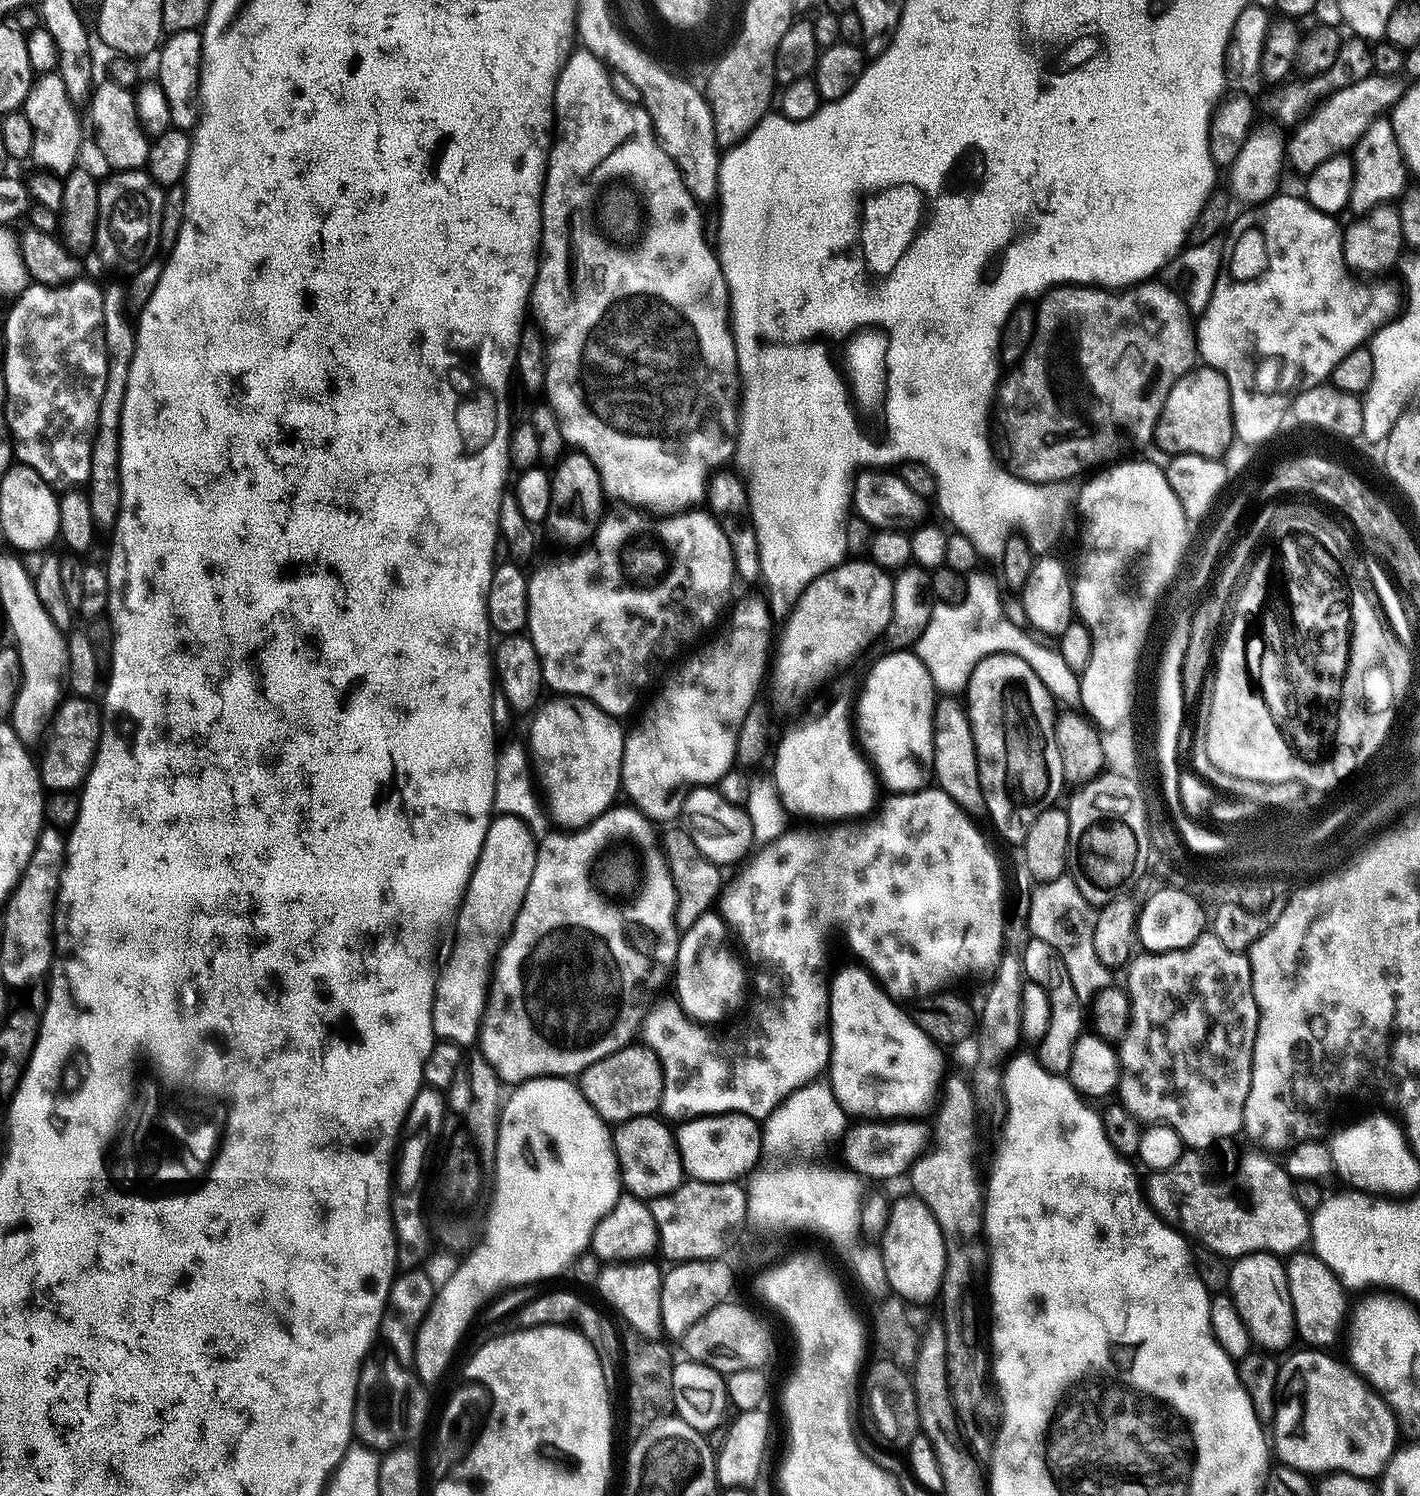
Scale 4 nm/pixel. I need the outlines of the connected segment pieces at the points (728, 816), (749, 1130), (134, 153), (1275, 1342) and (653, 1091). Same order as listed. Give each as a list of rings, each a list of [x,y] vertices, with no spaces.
[[[712,786],[693,788],[692,791],[688,793],[688,797],[684,800],[682,827],[684,831],[690,834],[690,838],[694,838],[694,846],[698,846],[698,850],[702,850],[702,854],[706,854],[706,858],[710,858],[710,862],[721,866],[736,864],[740,859],[743,861],[754,848],[754,829],[745,809],[741,807],[741,805],[726,802],[726,798],[722,798],[720,791]]]
[[[722,1112],[711,1116],[698,1116],[694,1120],[683,1121],[675,1129],[676,1145],[680,1151],[680,1160],[684,1163],[685,1173],[691,1179],[702,1182],[729,1182],[739,1181],[760,1160],[762,1153],[762,1128],[757,1117],[744,1116],[740,1112]]]
[[[111,78],[93,87],[90,97],[92,108],[92,128],[96,131],[96,144],[109,164],[109,169],[117,172],[134,172],[143,169],[148,162],[148,146],[150,138],[138,118],[136,98],[132,88],[123,88]]]
[[[1251,1252],[1248,1256],[1233,1259],[1228,1273],[1227,1291],[1238,1306],[1238,1314],[1242,1314],[1242,1322],[1246,1322],[1253,1341],[1261,1349],[1276,1354],[1279,1353],[1279,1348],[1286,1347],[1291,1340],[1294,1340],[1296,1323],[1288,1289],[1288,1269],[1279,1255],[1271,1252]]]
[[[634,1042],[630,1047],[618,1050],[606,1058],[591,1064],[588,1069],[580,1073],[578,1087],[582,1095],[588,1099],[590,1106],[605,1122],[619,1122],[653,1115],[660,1107],[660,1099],[664,1094],[664,1071],[654,1049],[643,1043]]]

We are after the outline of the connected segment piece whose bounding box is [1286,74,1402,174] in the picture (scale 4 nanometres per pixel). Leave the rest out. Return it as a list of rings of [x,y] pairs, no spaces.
[[[1373,74],[1362,82],[1354,82],[1354,86],[1346,86],[1346,90],[1325,96],[1291,129],[1292,137],[1286,140],[1287,163],[1292,163],[1294,171],[1307,174],[1322,166],[1322,162],[1355,148],[1369,126],[1381,119],[1400,100],[1400,79],[1399,75]]]

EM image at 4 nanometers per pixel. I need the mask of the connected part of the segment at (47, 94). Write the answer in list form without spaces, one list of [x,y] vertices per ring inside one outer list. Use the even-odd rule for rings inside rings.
[[[59,71],[45,72],[37,75],[33,79],[30,90],[26,94],[26,102],[23,109],[26,119],[30,121],[30,130],[34,130],[34,150],[32,151],[31,163],[36,163],[37,169],[45,173],[59,176],[61,178],[68,175],[73,168],[77,167],[80,156],[80,143],[84,140],[84,132],[80,129],[80,116],[77,105],[72,103],[70,94],[66,94],[66,82],[62,82]]]

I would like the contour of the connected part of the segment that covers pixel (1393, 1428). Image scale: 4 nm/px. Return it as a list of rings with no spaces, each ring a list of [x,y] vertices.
[[[1304,1350],[1308,1352],[1296,1352],[1293,1356],[1283,1357],[1278,1374],[1278,1403],[1276,1405],[1276,1418],[1274,1429],[1276,1428],[1276,1440],[1274,1436],[1274,1456],[1276,1456],[1281,1465],[1297,1468],[1298,1471],[1305,1474],[1331,1474],[1333,1472],[1349,1472],[1355,1476],[1365,1478],[1376,1478],[1388,1467],[1388,1461],[1392,1459],[1392,1453],[1397,1451],[1396,1436],[1398,1437],[1398,1425],[1396,1416],[1388,1409],[1388,1404],[1382,1397],[1369,1386],[1364,1377],[1358,1375],[1347,1363],[1339,1364],[1334,1357],[1328,1356],[1324,1350]]]

